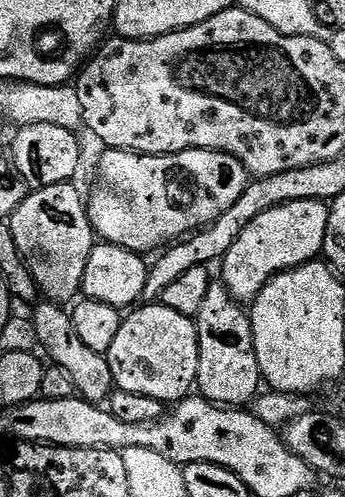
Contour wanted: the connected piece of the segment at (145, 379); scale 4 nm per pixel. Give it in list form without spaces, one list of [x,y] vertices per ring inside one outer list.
[[[147,302],[124,315],[121,330],[117,330],[117,338],[113,338],[113,346],[105,355],[118,391],[145,394],[145,398],[164,402],[186,400],[199,379],[199,330],[192,317],[177,314],[177,310],[169,310],[169,306],[158,302]]]

